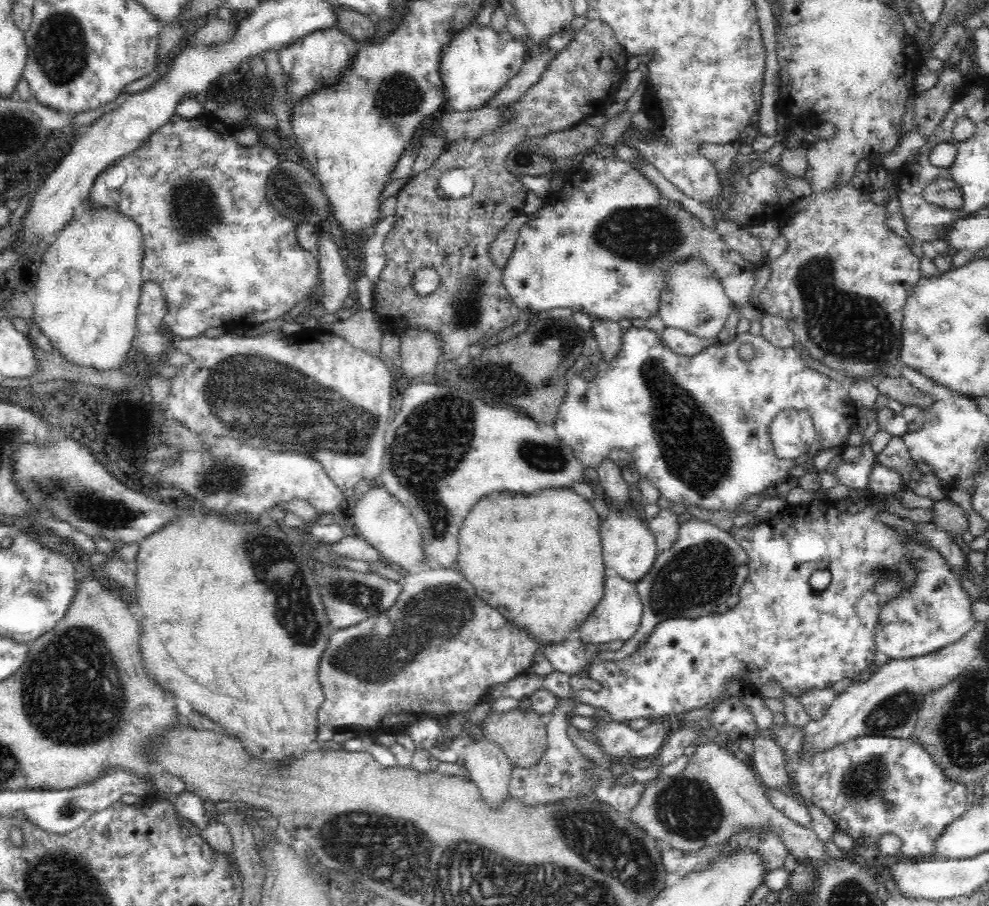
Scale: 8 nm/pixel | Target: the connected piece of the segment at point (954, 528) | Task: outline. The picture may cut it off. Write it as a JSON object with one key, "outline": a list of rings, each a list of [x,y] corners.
{"outline":[[[950,498],[935,501],[930,506],[933,522],[952,538],[968,532],[968,519],[962,508]]]}

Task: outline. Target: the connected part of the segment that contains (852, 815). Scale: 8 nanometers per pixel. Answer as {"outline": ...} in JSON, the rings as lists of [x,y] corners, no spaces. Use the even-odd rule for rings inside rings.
{"outline":[[[772,724],[768,730],[776,735],[776,744],[787,754],[789,781],[795,784],[804,800],[833,819],[837,830],[850,834],[854,843],[876,848],[883,834],[896,834],[901,840],[901,853],[905,858],[932,854],[942,832],[951,822],[965,813],[968,808],[967,789],[951,781],[941,767],[934,762],[930,753],[913,739],[889,738],[884,735],[860,735],[854,739],[836,743],[822,752],[805,754],[803,741],[805,728],[777,727]],[[886,804],[892,804],[888,810]]]}

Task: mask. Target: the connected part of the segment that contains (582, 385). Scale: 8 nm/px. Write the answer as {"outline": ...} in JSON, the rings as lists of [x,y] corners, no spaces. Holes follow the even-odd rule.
{"outline":[[[628,328],[623,330],[621,334],[621,345],[618,354],[611,361],[604,361],[600,352],[591,357],[583,358],[580,356],[578,362],[574,363],[566,372],[567,392],[563,403],[560,405],[557,417],[553,427],[556,430],[557,437],[570,445],[570,449],[575,452],[576,459],[585,468],[596,468],[600,462],[608,459],[608,456],[616,450],[624,450],[632,456],[631,466],[638,470],[638,474],[646,478],[656,486],[659,490],[659,496],[666,498],[669,502],[682,502],[682,504],[694,505],[701,507],[705,513],[714,513],[720,515],[723,513],[736,510],[740,504],[744,504],[750,496],[764,492],[767,488],[774,487],[780,482],[786,482],[789,479],[790,468],[794,466],[804,465],[809,459],[817,456],[821,450],[834,448],[846,443],[846,438],[850,434],[850,428],[857,423],[857,408],[849,397],[849,389],[847,384],[839,382],[826,375],[816,371],[815,369],[804,366],[804,361],[800,357],[798,351],[794,347],[777,347],[773,343],[768,342],[762,335],[752,335],[751,333],[742,333],[737,335],[734,340],[728,343],[718,342],[712,344],[704,350],[698,352],[694,356],[684,356],[676,354],[669,346],[666,346],[664,339],[659,332],[652,331],[648,328]],[[742,344],[752,344],[755,348],[755,355],[750,361],[740,359],[738,348]],[[584,367],[596,367],[595,375],[586,381],[579,376],[579,371]],[[798,409],[806,411],[812,417],[815,428],[815,441],[811,443],[806,455],[800,456],[798,459],[778,459],[772,442],[769,437],[769,426],[781,410]]]}

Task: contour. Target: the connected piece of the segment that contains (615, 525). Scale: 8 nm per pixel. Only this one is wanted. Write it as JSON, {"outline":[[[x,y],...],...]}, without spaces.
{"outline":[[[612,510],[608,520],[600,524],[599,529],[605,576],[618,575],[627,581],[638,582],[652,568],[659,553],[648,521],[638,520],[638,516],[628,510]]]}

